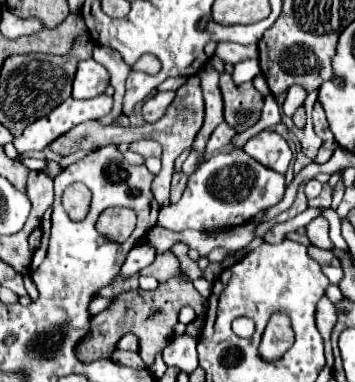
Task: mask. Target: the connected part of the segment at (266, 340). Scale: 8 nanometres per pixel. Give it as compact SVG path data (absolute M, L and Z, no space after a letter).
M275 311L269 319L269 325L265 327L259 353L265 357L265 361L273 361L281 357L289 347L293 345L293 327L289 315Z

